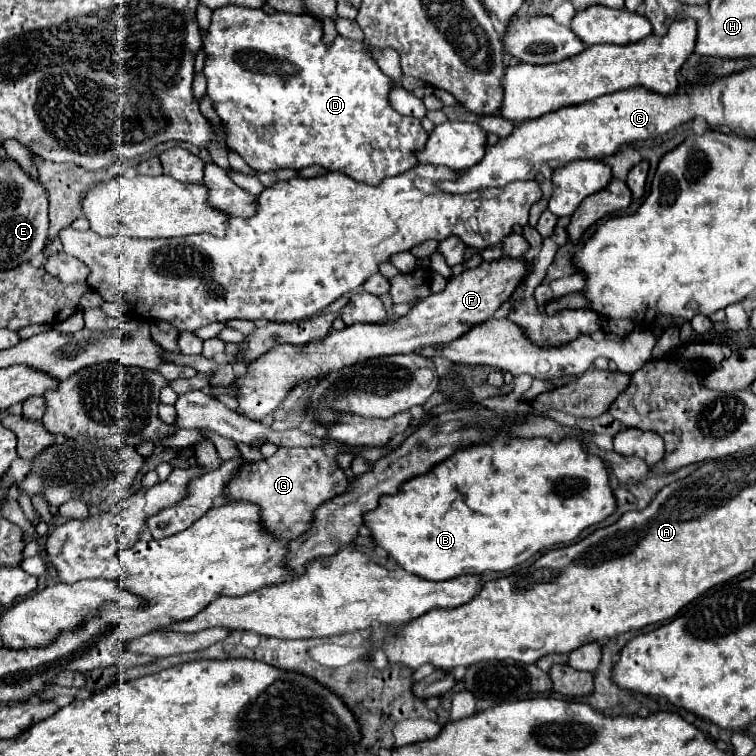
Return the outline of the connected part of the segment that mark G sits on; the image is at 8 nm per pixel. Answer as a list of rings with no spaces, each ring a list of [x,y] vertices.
[[[279,447],[269,459],[243,463],[243,471],[239,471],[239,475],[227,485],[227,491],[223,493],[233,501],[253,501],[261,505],[263,525],[267,525],[275,537],[291,541],[307,533],[311,529],[315,509],[327,499],[333,499],[345,491],[347,485],[349,479],[345,471],[337,465],[335,457],[329,457],[323,453],[323,449]]]

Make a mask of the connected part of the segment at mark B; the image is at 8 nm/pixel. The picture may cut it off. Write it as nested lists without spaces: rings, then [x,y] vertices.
[[[507,433],[495,435],[489,443],[477,443],[463,447],[451,455],[451,459],[445,459],[443,463],[435,465],[427,475],[415,477],[399,487],[395,495],[385,495],[379,499],[379,507],[365,515],[365,525],[371,529],[371,535],[379,547],[383,547],[405,571],[411,571],[423,579],[429,581],[447,581],[455,579],[459,575],[479,575],[483,571],[507,571],[515,565],[525,563],[529,557],[533,557],[539,551],[551,549],[555,545],[569,545],[573,543],[581,531],[589,525],[597,525],[605,521],[609,515],[613,515],[617,509],[617,499],[613,495],[611,483],[609,483],[609,469],[605,461],[599,455],[591,455],[587,449],[583,449],[583,441],[577,437],[563,437],[559,443],[551,443],[551,439],[535,437],[535,439],[517,439]]]

